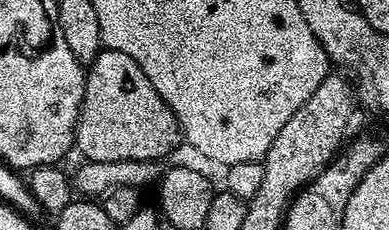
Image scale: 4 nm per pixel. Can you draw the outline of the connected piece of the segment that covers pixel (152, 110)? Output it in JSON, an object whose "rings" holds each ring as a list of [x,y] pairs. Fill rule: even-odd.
{"rings":[[[104,49],[92,61],[84,80],[84,104],[80,107],[80,121],[76,127],[75,150],[80,150],[89,163],[118,163],[131,159],[160,161],[163,155],[170,154],[176,142],[181,142],[180,124],[134,57]]]}

